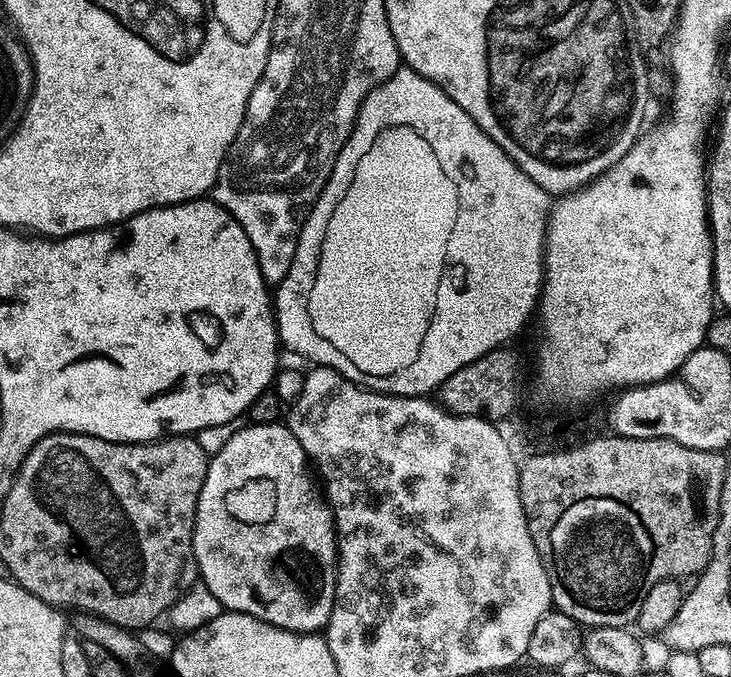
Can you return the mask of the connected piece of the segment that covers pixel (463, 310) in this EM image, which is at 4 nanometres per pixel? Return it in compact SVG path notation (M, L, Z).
M402 66L392 75L389 80L382 82L374 90L370 90L370 94L362 102L360 112L356 116L356 125L352 128L352 133L348 141L342 146L342 150L338 154L338 158L332 167L330 178L326 182L326 186L320 191L320 197L316 203L308 209L308 216L304 220L304 224L300 227L300 237L298 238L298 246L294 250L294 262L290 262L290 270L286 274L286 278L282 278L280 284L274 288L274 311L276 313L276 330L278 340L281 345L284 344L292 352L297 352L300 356L305 356L311 363L316 366L333 368L338 370L348 380L353 380L356 384L361 384L364 388L371 388L374 392L388 392L391 396L423 396L435 393L442 382L446 382L446 378L450 378L450 374L454 374L458 370L462 370L462 366L466 366L470 362L474 362L478 358L482 358L487 352L497 351L507 342L511 336L516 336L524 328L524 323L528 319L533 319L534 313L537 311L540 303L540 293L544 286L544 250L546 247L546 233L548 230L548 214L550 211L550 196L542 190L542 186L538 186L538 182L532 179L515 164L506 154L506 150L502 150L502 146L498 146L498 142L494 142L494 138L490 138L490 134L486 134L478 126L478 122L474 122L474 118L470 118L470 114L466 114L466 110L462 110L462 106L458 106L458 102L454 102L454 98L450 98L444 91L434 82L430 82L426 78L422 78L422 74L418 74L410 67Z

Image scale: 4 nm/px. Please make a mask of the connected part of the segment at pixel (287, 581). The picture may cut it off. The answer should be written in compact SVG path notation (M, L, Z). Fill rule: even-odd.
M249 423L242 430L222 446L209 459L206 482L202 486L202 494L198 498L198 510L196 511L196 525L194 526L194 558L198 569L199 579L218 598L218 602L224 610L229 612L241 612L250 614L262 622L270 622L279 628L285 628L291 632L319 633L327 629L328 619L334 610L334 598L336 597L336 521L332 519L331 507L323 495L316 493L316 484L312 481L313 469L307 454L302 450L298 438L283 423L254 424Z

